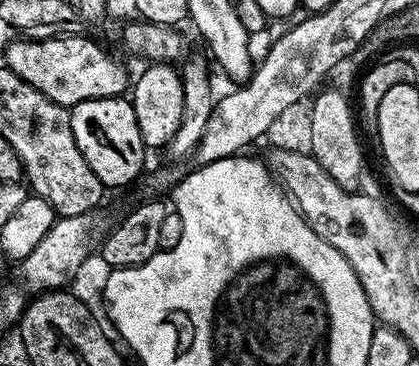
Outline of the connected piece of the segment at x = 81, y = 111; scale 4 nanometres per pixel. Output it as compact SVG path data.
M119 96L81 101L72 106L69 118L75 143L79 143L83 159L87 159L91 171L95 171L102 185L129 185L137 176L142 176L141 168L145 165L147 146L141 138L132 100Z

